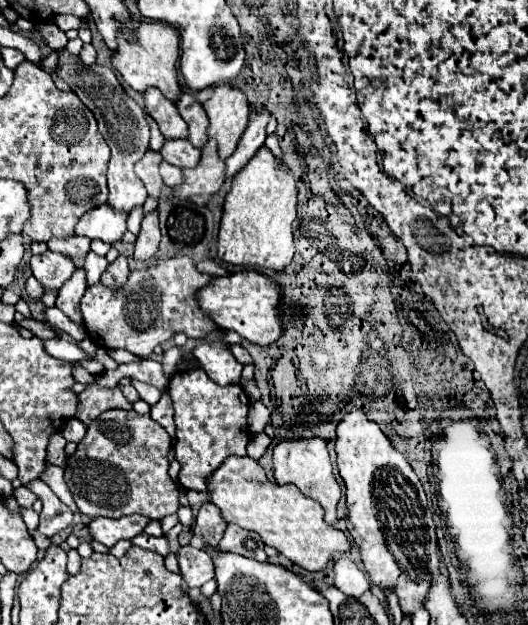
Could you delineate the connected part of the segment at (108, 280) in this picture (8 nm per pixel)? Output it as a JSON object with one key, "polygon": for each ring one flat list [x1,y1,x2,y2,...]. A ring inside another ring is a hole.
{"polygon":[[120,255,112,265,108,265,108,269,102,273,100,277,100,283,110,287,110,289,122,289,124,283,126,283,126,277,130,275,130,269,128,269,128,263,126,259]]}

